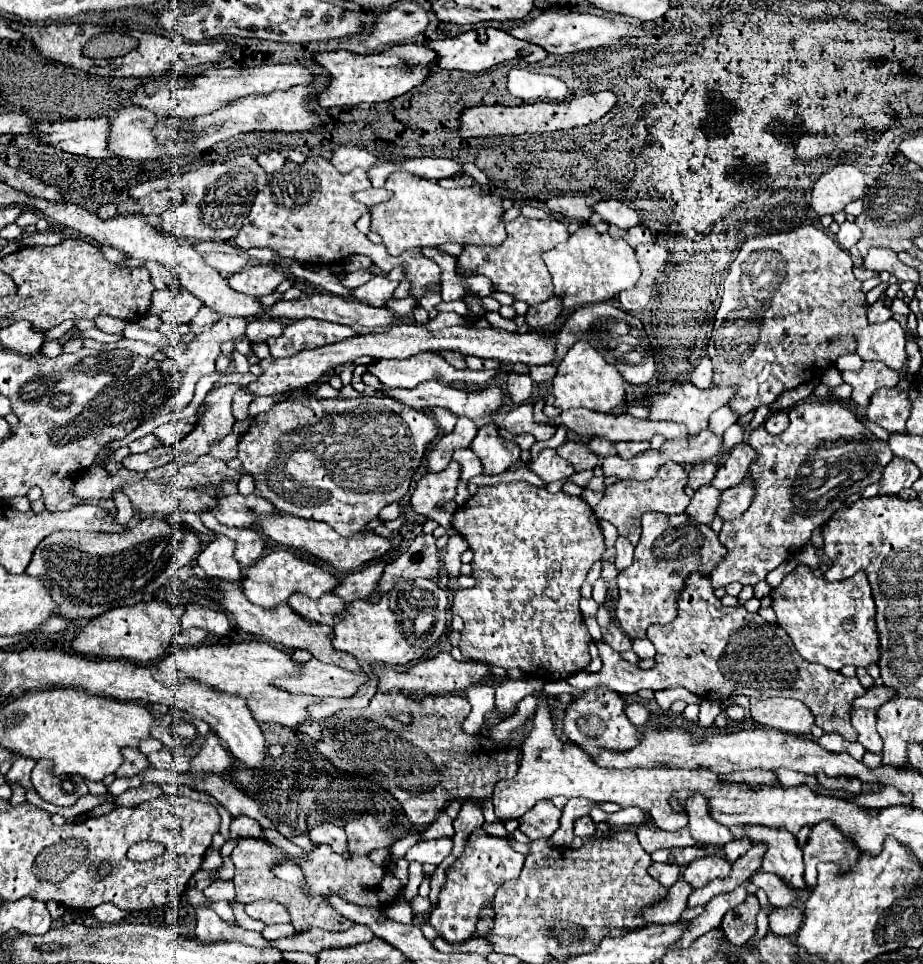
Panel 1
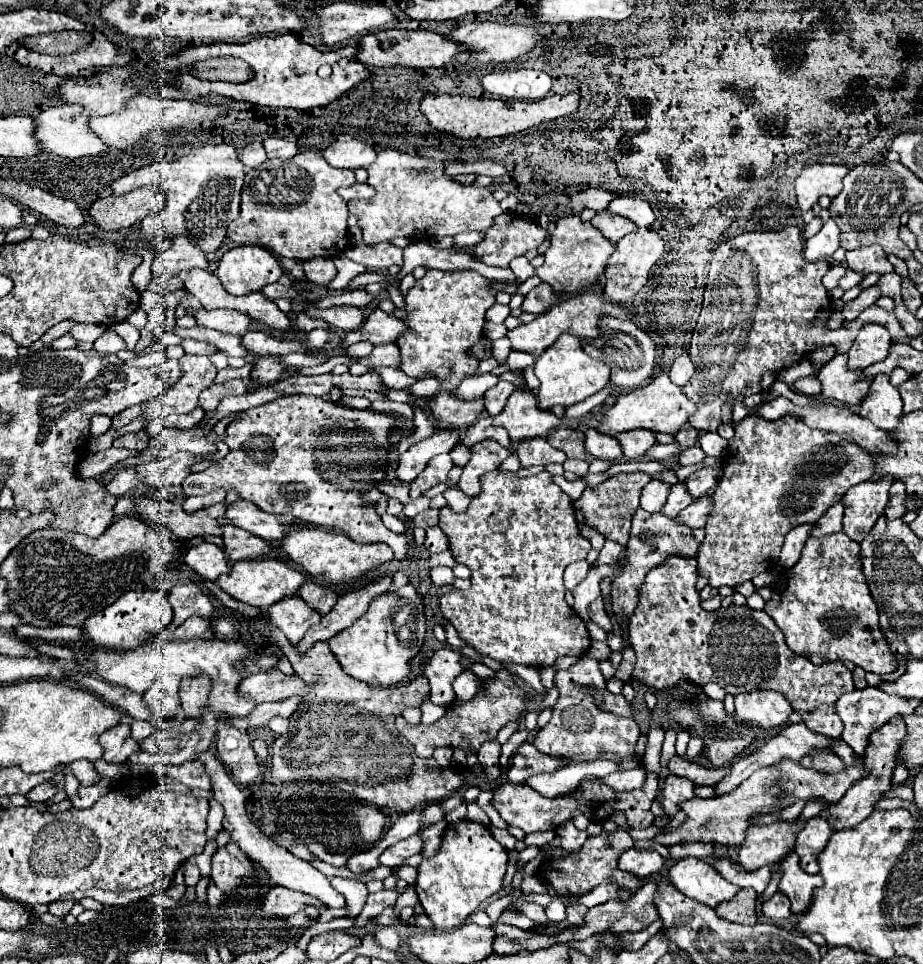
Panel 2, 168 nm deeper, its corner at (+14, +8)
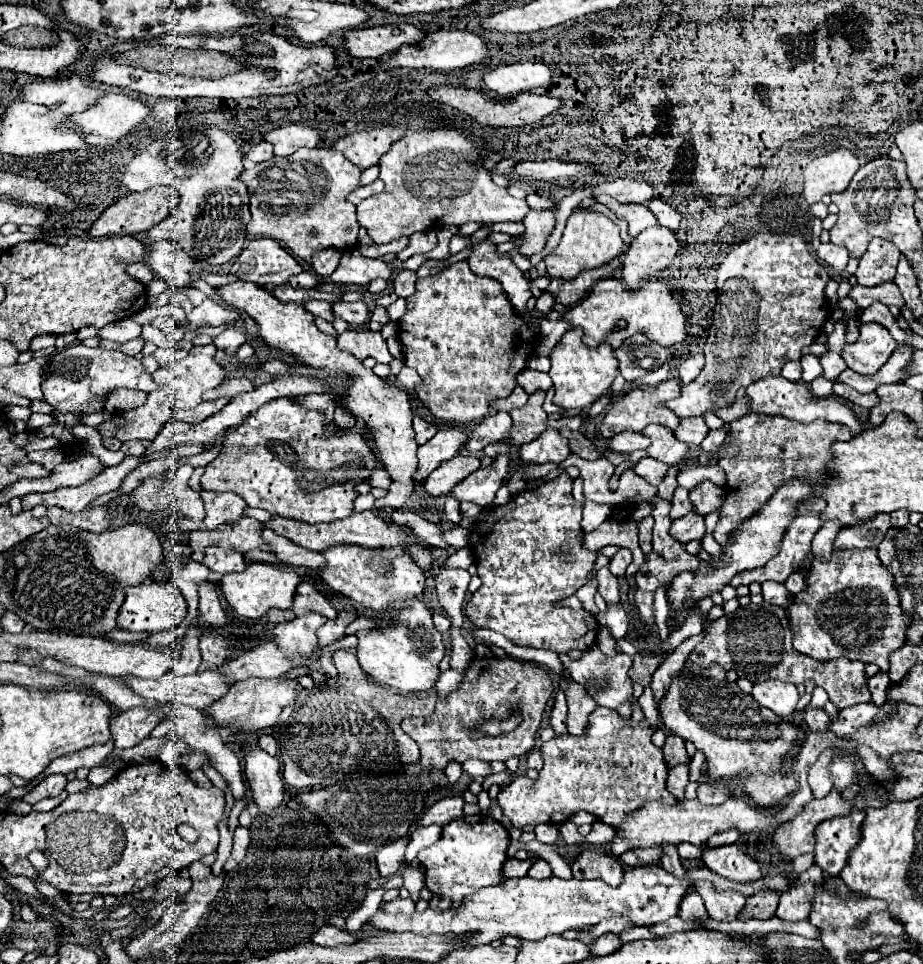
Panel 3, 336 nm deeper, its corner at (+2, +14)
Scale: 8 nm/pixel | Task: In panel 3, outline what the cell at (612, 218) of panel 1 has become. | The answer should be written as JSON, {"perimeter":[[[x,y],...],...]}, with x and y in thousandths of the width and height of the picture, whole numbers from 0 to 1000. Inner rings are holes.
{"perimeter":[[[706,207],[706,210],[702,210],[700,212],[702,216],[704,216],[704,220],[713,226],[713,230],[715,230],[715,234],[722,234],[722,237],[726,237],[728,241],[732,241],[735,237],[737,237],[737,222],[728,216],[728,214],[724,214],[722,210],[717,210],[717,207]]]}

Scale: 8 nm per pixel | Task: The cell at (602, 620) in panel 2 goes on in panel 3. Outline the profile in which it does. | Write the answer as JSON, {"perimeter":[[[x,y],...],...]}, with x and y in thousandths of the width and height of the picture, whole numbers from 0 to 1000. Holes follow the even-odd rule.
{"perimeter":[[[650,589],[646,593],[646,602],[648,602],[648,614],[652,616],[652,620],[657,622],[657,627],[667,627],[672,622],[670,616],[670,600],[661,593],[661,589]]]}

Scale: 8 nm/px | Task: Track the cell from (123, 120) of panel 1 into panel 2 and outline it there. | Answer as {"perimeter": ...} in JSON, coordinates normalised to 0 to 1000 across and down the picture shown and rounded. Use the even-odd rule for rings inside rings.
{"perimeter":[[[76,108],[59,110],[59,112],[52,112],[39,120],[39,131],[41,131],[39,143],[46,149],[48,158],[72,162],[72,164],[102,162],[102,160],[117,156],[117,151],[111,147],[111,143],[106,143],[98,135],[98,131],[93,131],[93,127],[95,127],[95,120],[91,118],[89,110],[76,110]]]}

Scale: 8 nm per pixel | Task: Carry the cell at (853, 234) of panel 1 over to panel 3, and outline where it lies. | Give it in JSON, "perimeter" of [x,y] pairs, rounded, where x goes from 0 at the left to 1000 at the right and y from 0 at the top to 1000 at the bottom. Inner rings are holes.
{"perimeter":[[[901,251],[888,253],[884,266],[886,266],[895,276],[899,276],[899,278],[904,278],[904,280],[914,280],[917,274],[919,274],[919,261],[917,261],[917,257],[914,257],[914,255],[910,257],[910,255],[901,253]]]}

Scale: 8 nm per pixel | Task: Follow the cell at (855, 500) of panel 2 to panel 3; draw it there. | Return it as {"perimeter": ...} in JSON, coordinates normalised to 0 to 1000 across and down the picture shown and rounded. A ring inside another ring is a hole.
{"perimeter":[[[956,533],[934,546],[912,548],[904,560],[904,568],[949,568],[964,548],[964,535]]]}

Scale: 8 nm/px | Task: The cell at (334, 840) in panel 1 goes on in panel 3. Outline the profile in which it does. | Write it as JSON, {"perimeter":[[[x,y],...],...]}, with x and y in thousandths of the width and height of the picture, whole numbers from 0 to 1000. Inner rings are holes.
{"perimeter":[[[485,826],[479,828],[477,832],[468,834],[453,851],[453,859],[455,857],[466,857],[466,855],[475,855],[475,857],[483,857],[490,851],[496,851],[501,846],[501,836],[503,836],[503,828],[501,826]]]}

